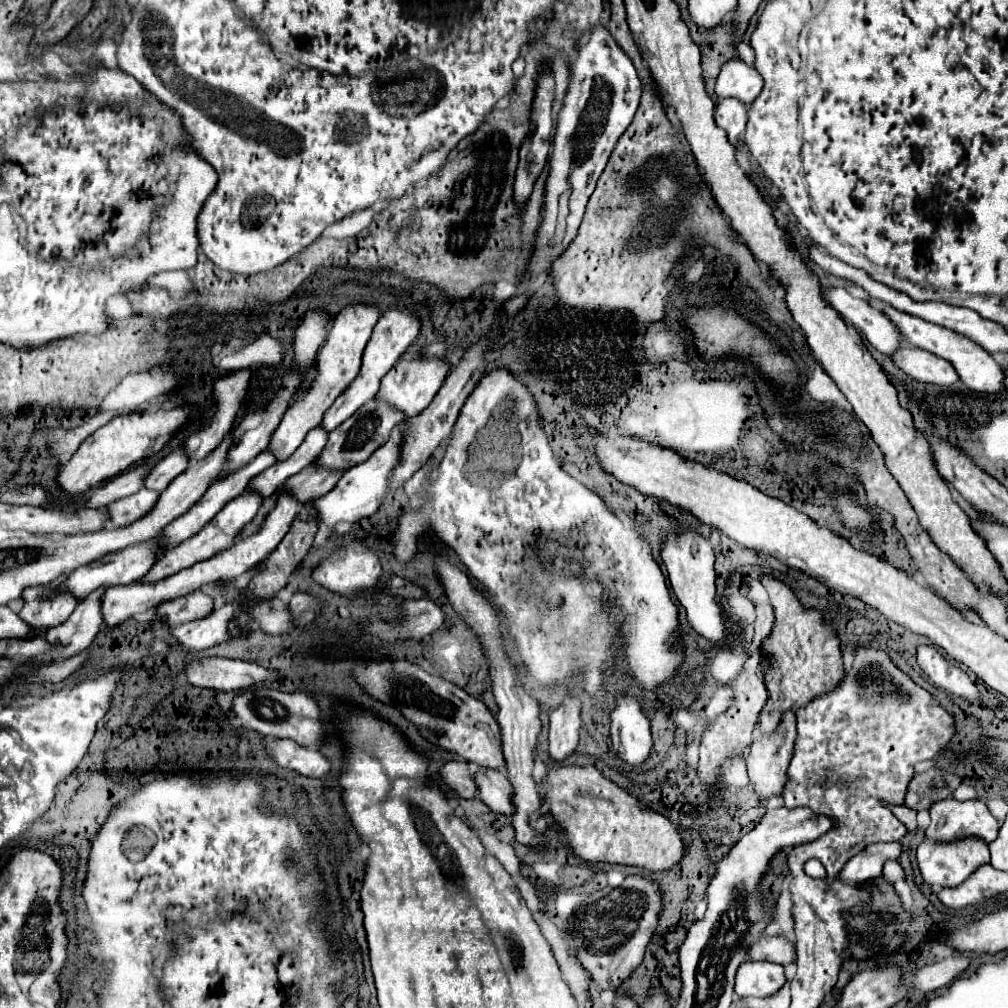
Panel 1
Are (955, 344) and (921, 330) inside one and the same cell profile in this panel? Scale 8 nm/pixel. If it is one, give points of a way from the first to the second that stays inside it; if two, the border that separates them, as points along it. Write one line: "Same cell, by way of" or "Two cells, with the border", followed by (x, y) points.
Same cell, by way of (937, 337)

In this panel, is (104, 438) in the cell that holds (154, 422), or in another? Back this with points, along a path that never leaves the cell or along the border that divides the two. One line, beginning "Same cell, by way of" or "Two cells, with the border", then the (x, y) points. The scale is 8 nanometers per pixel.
Same cell, by way of (128, 431)

